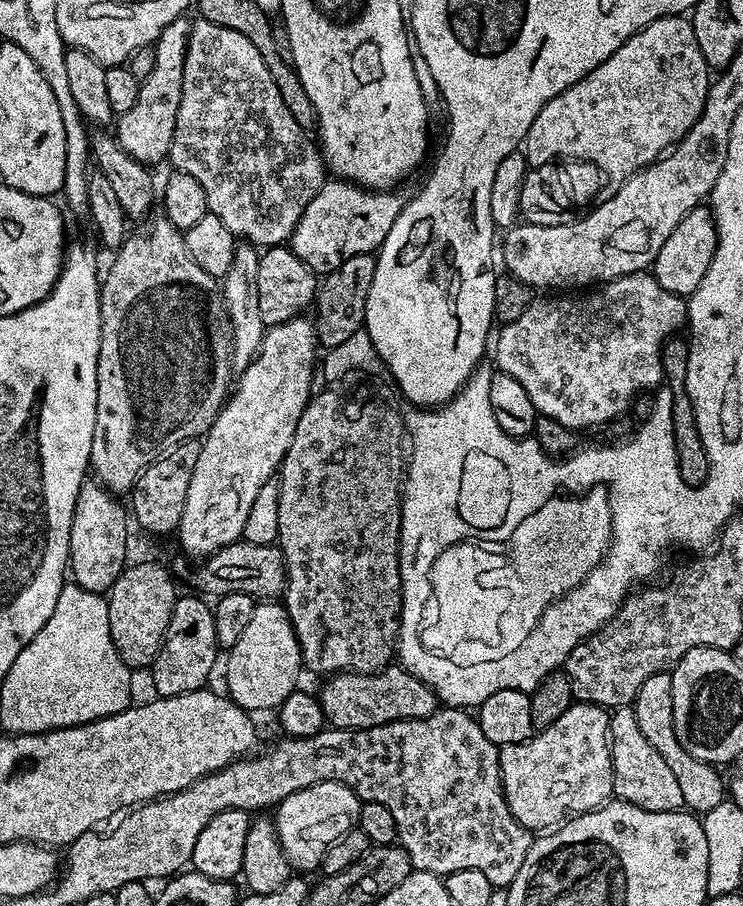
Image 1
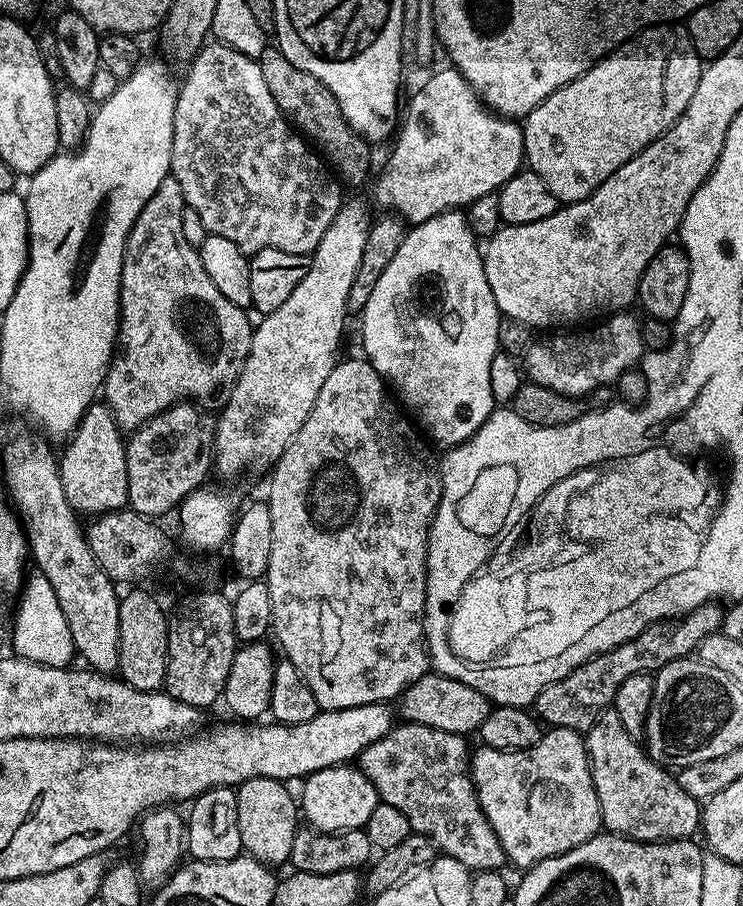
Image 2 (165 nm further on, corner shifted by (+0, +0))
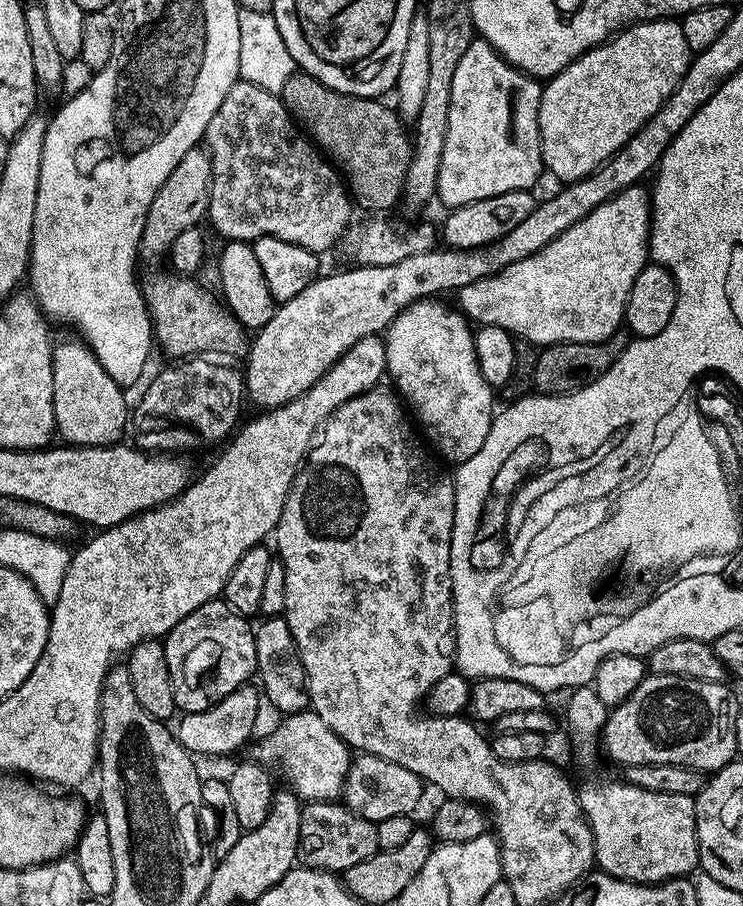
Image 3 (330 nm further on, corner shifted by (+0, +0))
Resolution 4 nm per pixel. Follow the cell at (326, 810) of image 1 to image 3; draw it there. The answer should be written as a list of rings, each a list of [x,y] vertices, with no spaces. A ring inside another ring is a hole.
[[[360,754],[353,759],[352,769],[348,771],[342,800],[351,812],[375,822],[382,818],[412,816],[424,796],[424,788],[425,781],[418,774],[406,770],[406,766],[386,762],[377,756]]]

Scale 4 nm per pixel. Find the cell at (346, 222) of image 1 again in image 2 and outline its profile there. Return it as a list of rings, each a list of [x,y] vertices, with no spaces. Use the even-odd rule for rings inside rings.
[[[454,66],[447,67],[438,69],[413,94],[409,102],[407,99],[408,114],[405,118],[403,115],[402,125],[395,137],[397,140],[392,157],[389,158],[384,173],[376,180],[377,202],[384,210],[395,210],[412,226],[426,222],[443,212],[471,206],[483,196],[493,195],[506,181],[514,178],[514,174],[521,171],[525,163],[523,127],[515,119],[496,115],[491,108],[481,103],[458,69]]]

